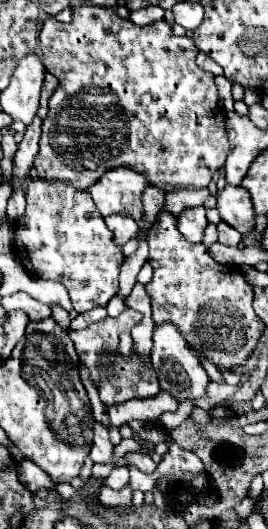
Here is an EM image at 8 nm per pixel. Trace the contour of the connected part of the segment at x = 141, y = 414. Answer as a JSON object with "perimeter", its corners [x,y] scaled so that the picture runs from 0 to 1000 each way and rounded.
{"perimeter":[[[601,741],[593,749],[549,752],[549,756],[481,756],[451,767],[422,767],[407,771],[407,794],[414,805],[451,805],[466,798],[489,794],[560,796],[578,798],[597,788],[597,771],[612,779],[653,779],[660,775],[660,756],[638,745]]]}

